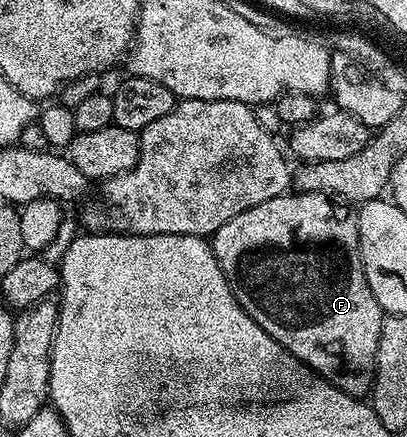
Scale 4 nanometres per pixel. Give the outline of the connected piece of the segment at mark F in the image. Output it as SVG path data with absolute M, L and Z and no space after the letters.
M294 190L285 196L268 198L268 202L260 202L260 206L252 206L240 214L236 214L236 218L224 222L224 226L220 226L220 230L216 230L213 234L212 247L216 254L216 262L220 262L220 270L224 270L224 278L244 311L273 340L280 342L284 346L284 350L292 353L301 364L311 368L317 376L322 376L344 394L362 398L374 386L374 369L378 363L378 343L382 333L384 313L381 306L376 302L376 298L368 286L368 278L364 274L362 255L358 245L358 217L352 211L352 208L350 212L350 208L349 203L339 202L335 197L326 196L322 192L299 192Z

